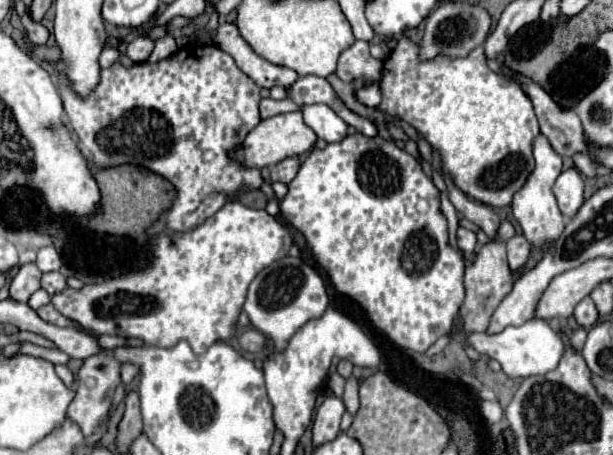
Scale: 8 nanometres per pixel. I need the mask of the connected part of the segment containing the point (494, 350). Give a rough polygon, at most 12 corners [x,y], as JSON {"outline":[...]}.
{"outline":[[542,319],[470,333],[508,377],[544,375],[564,353]]}

